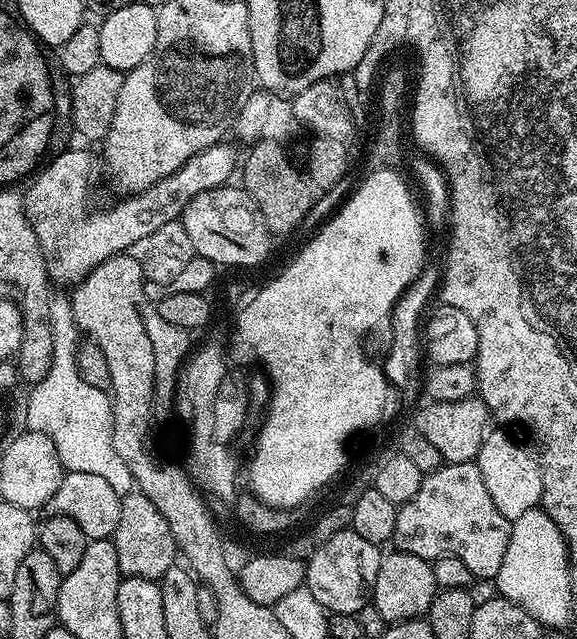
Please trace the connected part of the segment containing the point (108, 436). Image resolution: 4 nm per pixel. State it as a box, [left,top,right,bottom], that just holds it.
[26,292,135,496]

